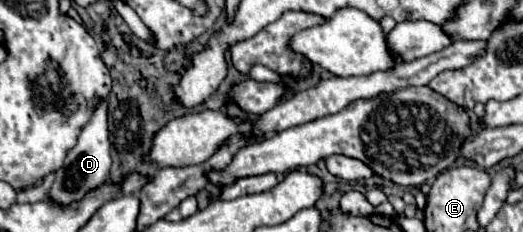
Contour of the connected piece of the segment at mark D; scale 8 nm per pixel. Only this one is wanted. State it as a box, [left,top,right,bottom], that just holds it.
[48,98,110,204]

